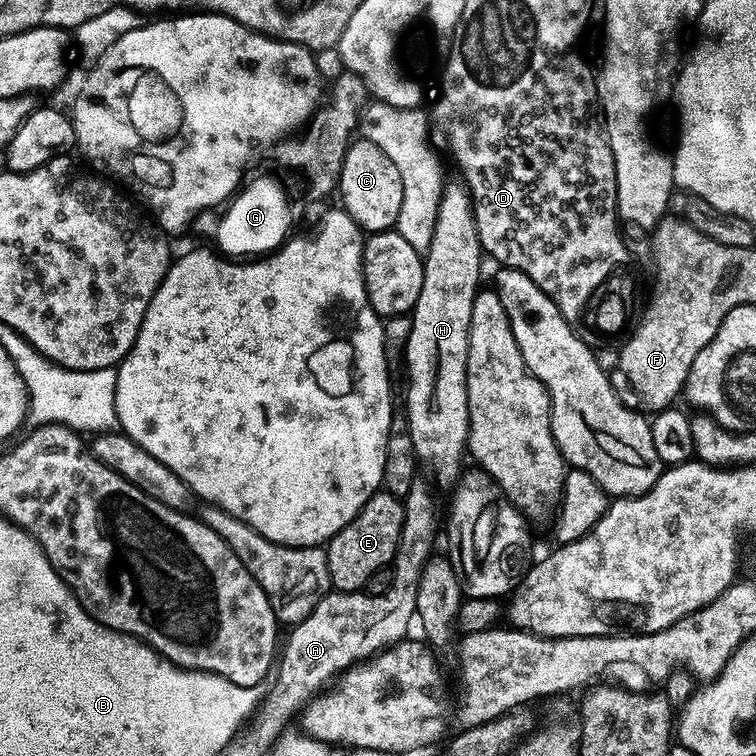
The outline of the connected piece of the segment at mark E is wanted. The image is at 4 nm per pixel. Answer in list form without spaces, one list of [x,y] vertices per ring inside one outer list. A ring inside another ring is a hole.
[[[387,490],[375,492],[359,514],[346,526],[342,526],[342,530],[338,530],[338,534],[334,534],[326,545],[326,562],[332,588],[341,594],[359,592],[370,574],[389,567],[398,550],[403,521],[403,499]]]

